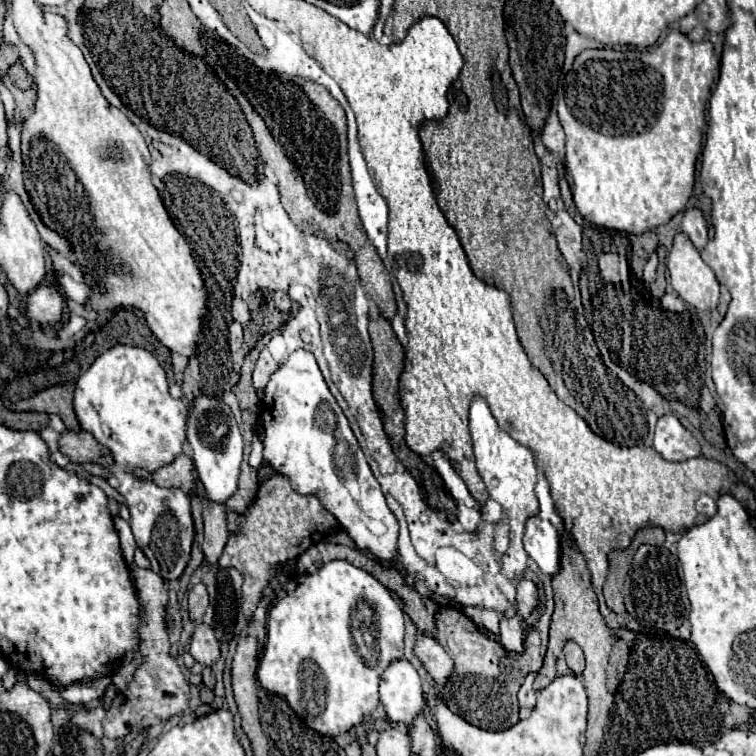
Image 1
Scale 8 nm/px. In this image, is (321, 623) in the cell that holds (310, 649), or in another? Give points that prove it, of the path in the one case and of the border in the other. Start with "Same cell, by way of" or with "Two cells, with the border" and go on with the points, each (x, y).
Same cell, by way of (316, 639)

